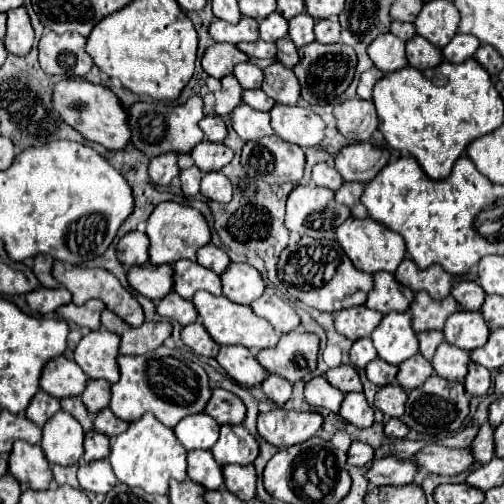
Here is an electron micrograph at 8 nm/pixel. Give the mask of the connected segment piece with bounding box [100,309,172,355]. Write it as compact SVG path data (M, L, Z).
M104 309L100 321L102 321L102 327L120 335L122 355L142 355L142 353L154 351L172 335L172 325L168 321L160 321L160 323L146 321L140 327L130 327L108 309Z

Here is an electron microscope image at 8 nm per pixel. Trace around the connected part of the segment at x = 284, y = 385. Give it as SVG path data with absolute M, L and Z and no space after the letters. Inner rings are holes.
M268 375L262 381L260 389L276 405L284 405L290 399L290 395L292 395L292 385L288 381L284 381L282 377L276 377L276 375Z

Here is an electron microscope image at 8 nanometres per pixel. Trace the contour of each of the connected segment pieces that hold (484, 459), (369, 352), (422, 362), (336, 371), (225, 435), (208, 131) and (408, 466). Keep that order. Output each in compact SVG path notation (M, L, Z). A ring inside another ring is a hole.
M490 423L480 425L480 431L476 439L470 445L470 453L474 455L476 463L488 463L494 457L494 439L492 439L494 427Z
M366 337L366 339L358 339L354 341L352 349L350 349L350 361L354 367L366 367L372 359L376 359L376 349L372 345L372 339Z
M416 353L414 357L410 357L408 361L404 361L400 365L396 379L406 389L406 393L410 393L412 389L420 387L432 373L434 373L434 369L432 369L430 361L426 361L420 353Z
M338 365L334 369L328 369L326 377L328 377L328 383L332 387L340 389L342 393L362 391L362 381L360 381L360 377L352 365Z
M222 425L220 437L210 451L220 465L250 465L258 457L258 443L242 425Z
M218 115L216 117L204 117L200 121L200 129L204 131L206 139L214 141L214 143L222 143L226 139L226 135L228 135L226 125L224 125L222 117L218 117Z
M384 457L372 463L370 471L366 471L366 477L370 479L370 483L374 487L382 487L382 485L408 485L414 481L416 475L416 465L412 461L402 463L396 457Z

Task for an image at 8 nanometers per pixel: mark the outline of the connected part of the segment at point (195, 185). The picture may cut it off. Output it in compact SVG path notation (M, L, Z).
M194 165L190 169L180 171L180 181L182 181L182 193L184 195L196 195L200 191L200 179L202 179L202 171Z

